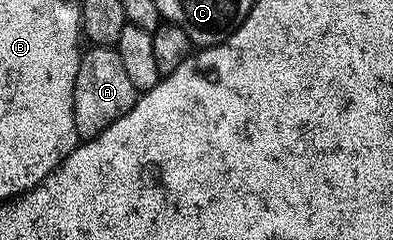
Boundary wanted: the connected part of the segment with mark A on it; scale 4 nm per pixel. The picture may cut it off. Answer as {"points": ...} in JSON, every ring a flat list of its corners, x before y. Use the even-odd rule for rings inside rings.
{"points":[[92,47,81,56,78,75,74,79,74,123,81,139,99,137,110,123,126,115,136,103,138,91,112,47]]}

